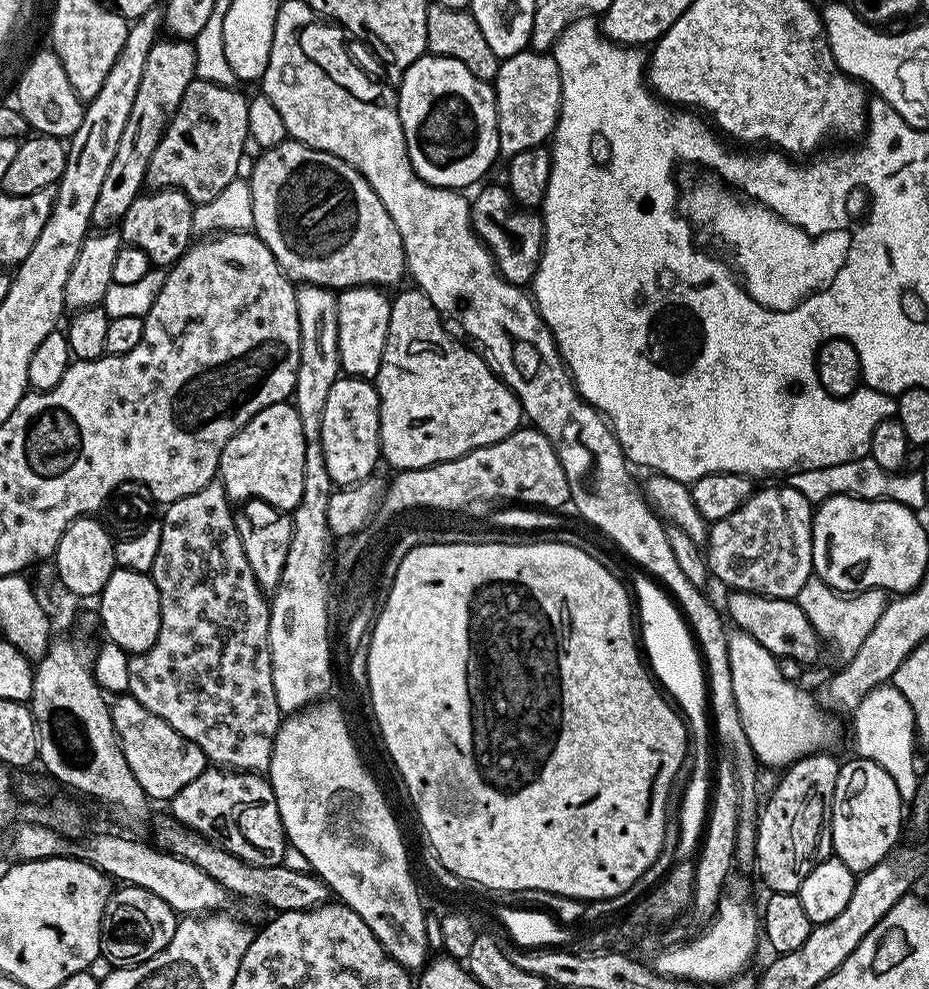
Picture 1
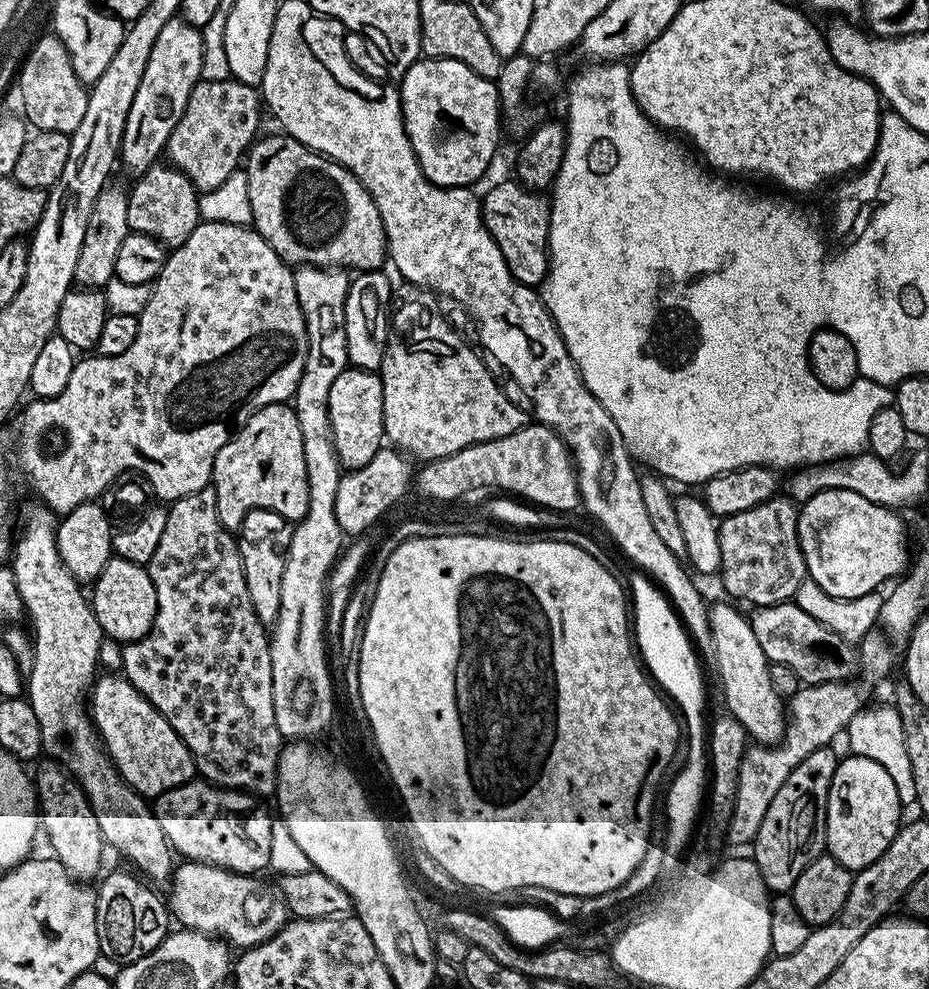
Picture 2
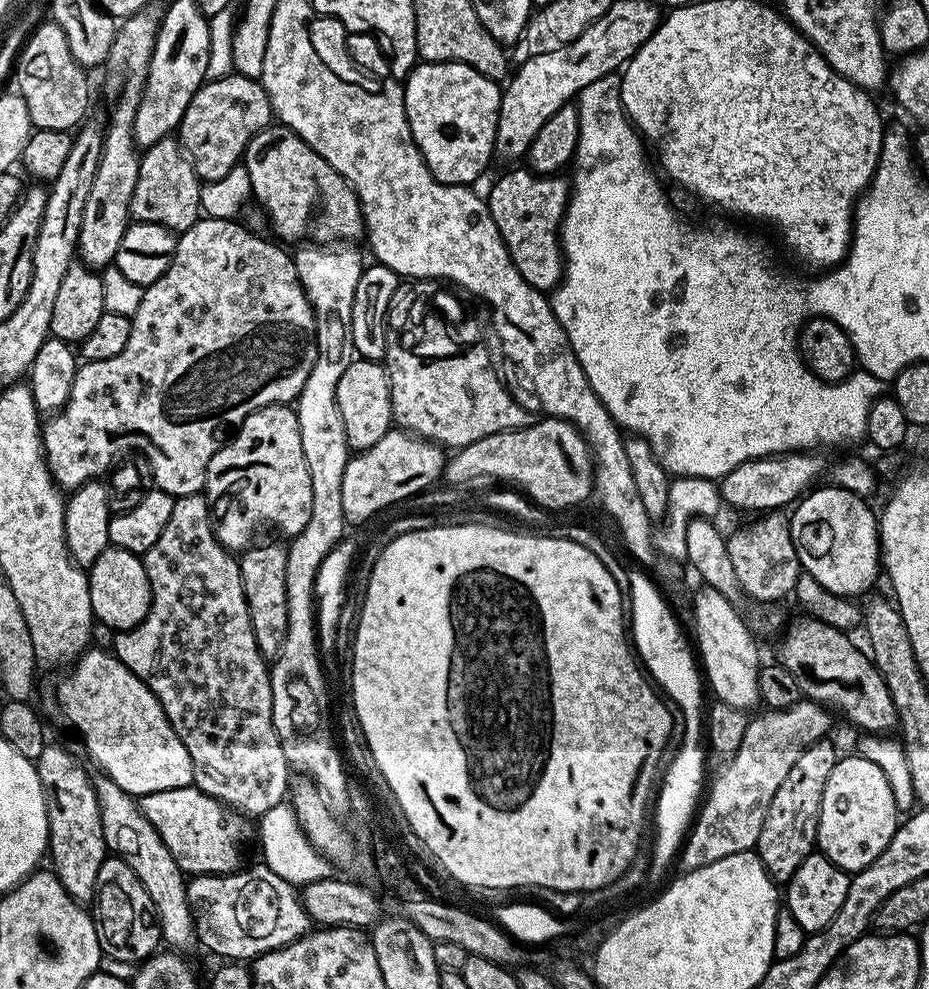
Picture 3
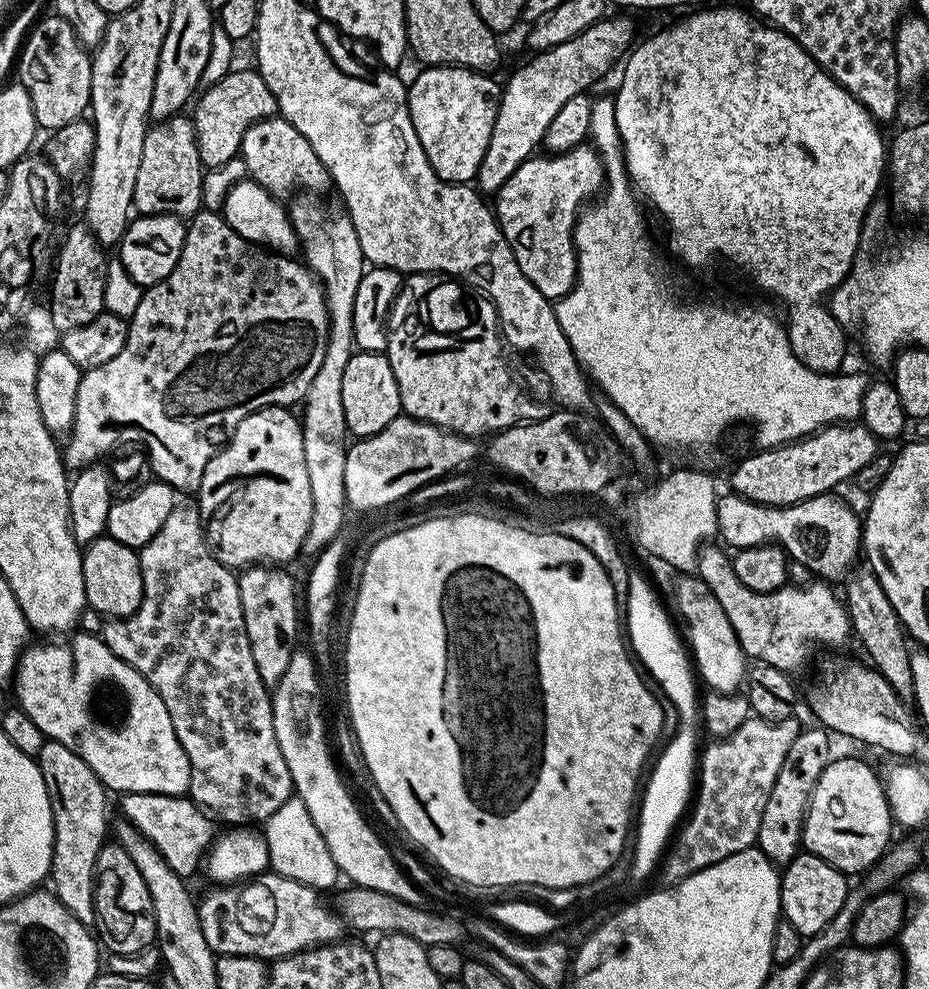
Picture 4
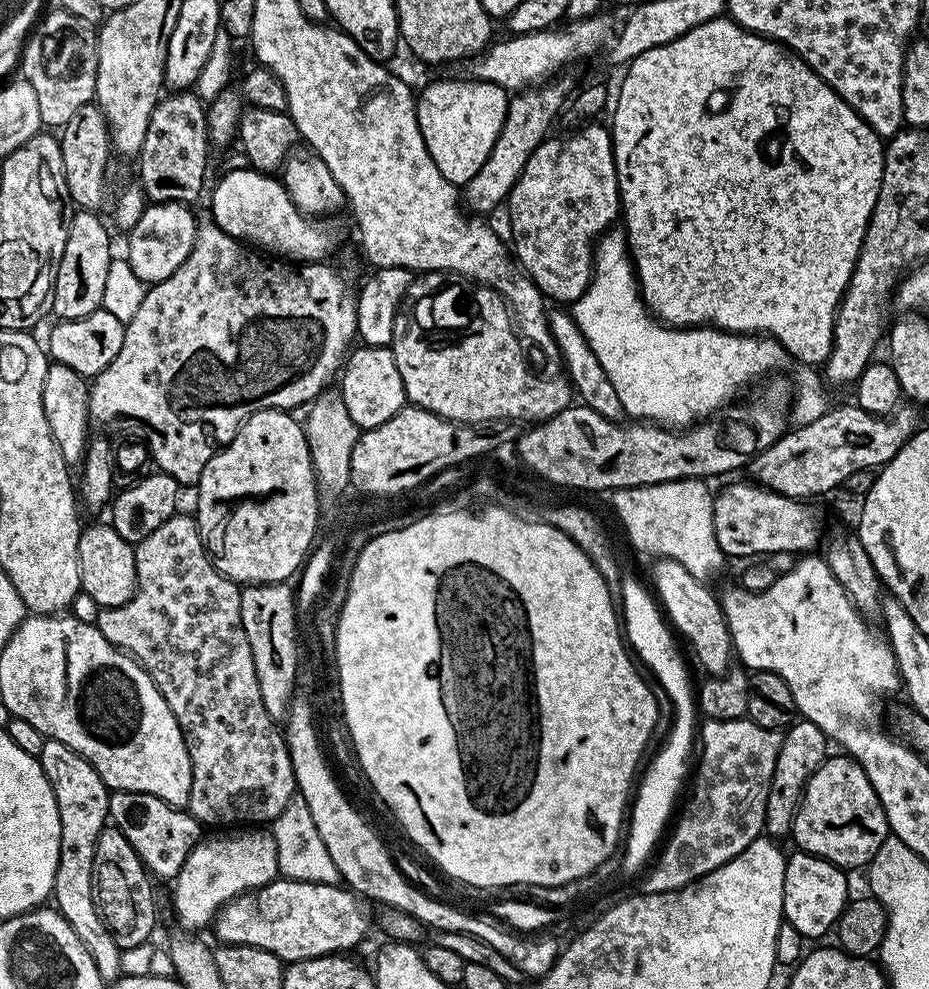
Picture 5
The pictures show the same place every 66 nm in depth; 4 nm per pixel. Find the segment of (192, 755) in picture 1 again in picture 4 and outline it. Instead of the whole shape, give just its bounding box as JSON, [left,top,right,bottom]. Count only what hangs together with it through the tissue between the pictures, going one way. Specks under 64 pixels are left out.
[14,631,192,796]

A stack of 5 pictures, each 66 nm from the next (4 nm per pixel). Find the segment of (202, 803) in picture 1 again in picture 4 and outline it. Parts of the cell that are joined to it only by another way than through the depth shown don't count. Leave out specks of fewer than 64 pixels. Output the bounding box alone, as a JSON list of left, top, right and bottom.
[119,792,214,878]

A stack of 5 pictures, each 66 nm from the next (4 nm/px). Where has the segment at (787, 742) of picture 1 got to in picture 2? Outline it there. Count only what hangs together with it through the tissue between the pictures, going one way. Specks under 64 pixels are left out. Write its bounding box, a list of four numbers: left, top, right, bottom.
[708,603,786,745]

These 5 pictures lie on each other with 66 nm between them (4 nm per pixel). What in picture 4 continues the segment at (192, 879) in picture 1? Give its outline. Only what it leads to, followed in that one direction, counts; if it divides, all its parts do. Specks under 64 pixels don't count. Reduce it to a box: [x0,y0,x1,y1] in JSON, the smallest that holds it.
[199,870,345,962]

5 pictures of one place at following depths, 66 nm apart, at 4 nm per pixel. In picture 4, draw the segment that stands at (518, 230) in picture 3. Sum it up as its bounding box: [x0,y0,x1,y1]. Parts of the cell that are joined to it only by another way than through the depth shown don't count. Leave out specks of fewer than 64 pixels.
[494,146,605,300]

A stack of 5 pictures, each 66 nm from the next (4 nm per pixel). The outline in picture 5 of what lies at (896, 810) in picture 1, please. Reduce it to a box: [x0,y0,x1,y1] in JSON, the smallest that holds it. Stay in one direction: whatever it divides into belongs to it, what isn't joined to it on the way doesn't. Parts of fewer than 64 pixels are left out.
[791,755,890,869]

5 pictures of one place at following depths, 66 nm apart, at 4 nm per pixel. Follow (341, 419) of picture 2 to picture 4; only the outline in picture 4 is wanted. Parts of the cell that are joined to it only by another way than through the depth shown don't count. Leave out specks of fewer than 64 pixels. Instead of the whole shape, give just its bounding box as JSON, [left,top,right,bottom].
[342,351,401,438]

